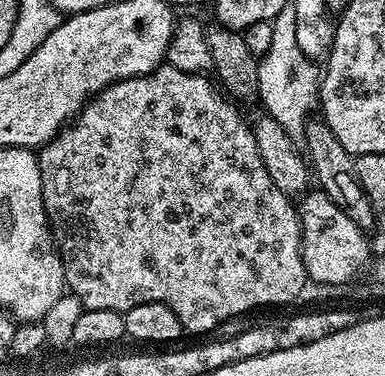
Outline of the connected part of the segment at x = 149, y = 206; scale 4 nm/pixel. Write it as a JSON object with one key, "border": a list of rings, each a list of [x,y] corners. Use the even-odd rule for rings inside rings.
{"border":[[[162,65],[146,75],[108,83],[81,108],[80,115],[73,116],[51,142],[36,152],[41,174],[41,203],[49,219],[53,242],[61,252],[65,285],[68,294],[77,298],[84,310],[111,309],[124,313],[135,309],[135,305],[162,303],[173,310],[175,317],[179,317],[186,332],[213,331],[224,319],[241,315],[252,307],[265,307],[268,303],[289,303],[300,297],[301,290],[307,284],[301,256],[301,221],[298,208],[294,204],[292,207],[289,204],[292,203],[290,196],[282,193],[275,181],[271,181],[259,157],[252,126],[248,122],[244,123],[240,113],[236,111],[238,108],[212,82],[209,84],[205,79],[208,78],[204,74],[189,75],[185,71]]]}

